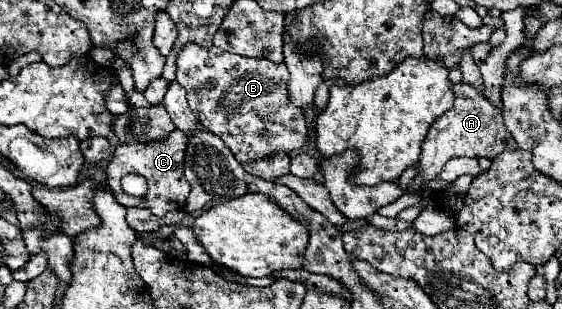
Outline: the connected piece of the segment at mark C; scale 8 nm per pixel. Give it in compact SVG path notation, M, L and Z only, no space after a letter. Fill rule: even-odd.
M174 129L168 137L150 143L120 143L106 169L108 187L112 187L116 201L124 207L146 207L158 217L174 209L184 209L186 197L190 193L190 183L184 177L184 147L186 147L186 135L180 129ZM126 173L142 175L148 181L148 193L142 197L124 193L120 187L120 179Z

